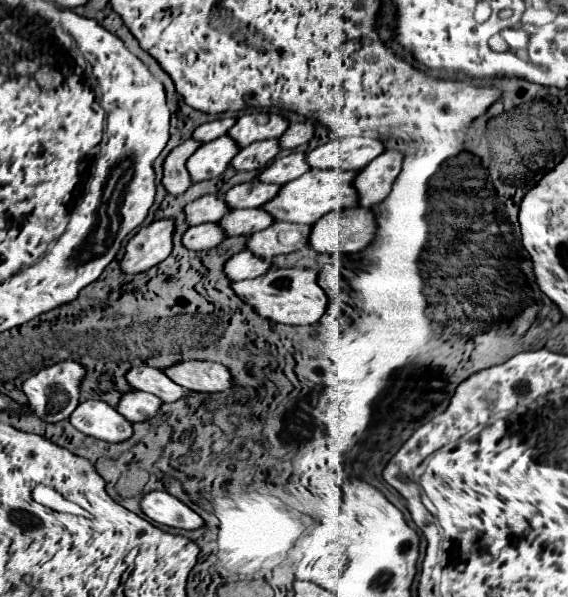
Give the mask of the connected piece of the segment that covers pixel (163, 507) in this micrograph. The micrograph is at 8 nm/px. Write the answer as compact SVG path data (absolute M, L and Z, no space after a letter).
M167 490L147 492L141 500L141 508L149 520L161 526L195 530L205 524L205 520L195 510L191 510L183 500Z

